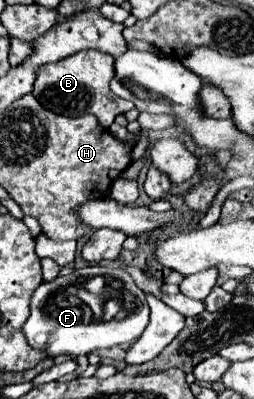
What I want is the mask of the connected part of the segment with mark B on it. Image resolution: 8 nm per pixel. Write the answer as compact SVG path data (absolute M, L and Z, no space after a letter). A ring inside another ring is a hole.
M83 50L73 56L67 56L65 60L59 60L55 64L45 64L39 70L39 76L33 86L33 96L47 106L55 114L63 116L85 116L95 114L99 124L103 128L109 128L115 120L115 116L131 110L135 104L125 102L117 96L111 96L109 82L113 78L113 56L99 52L99 50Z

